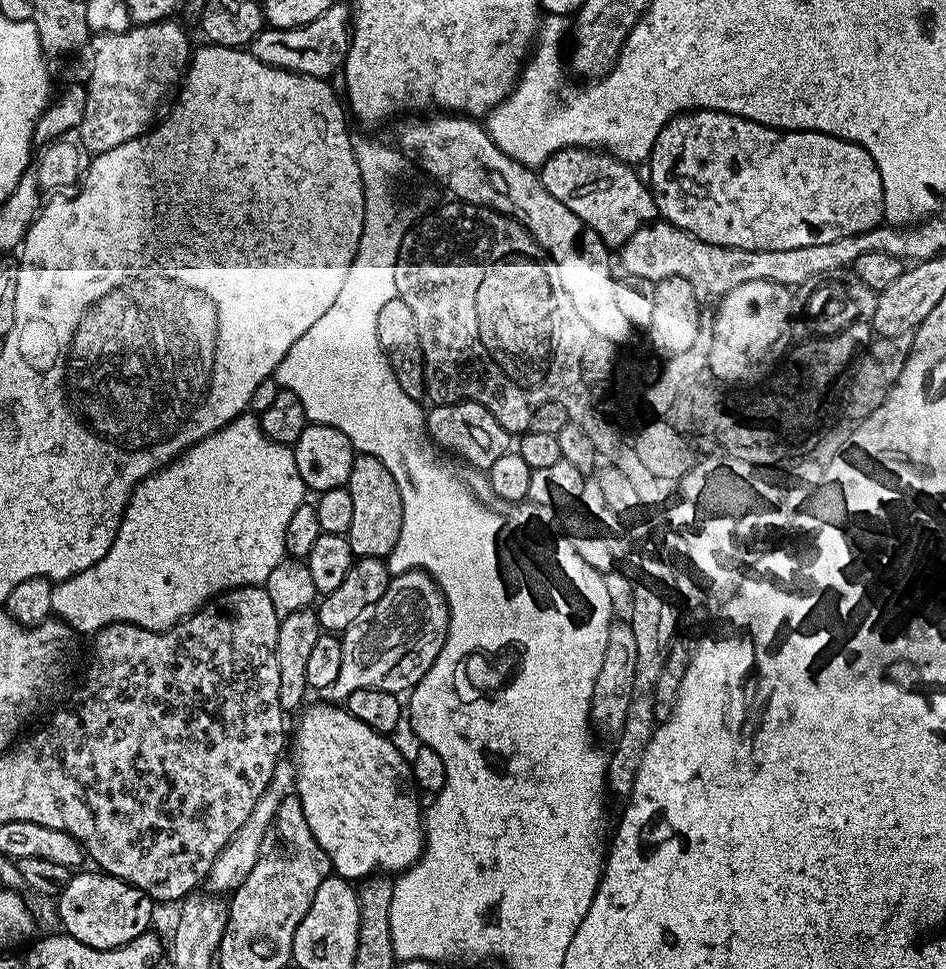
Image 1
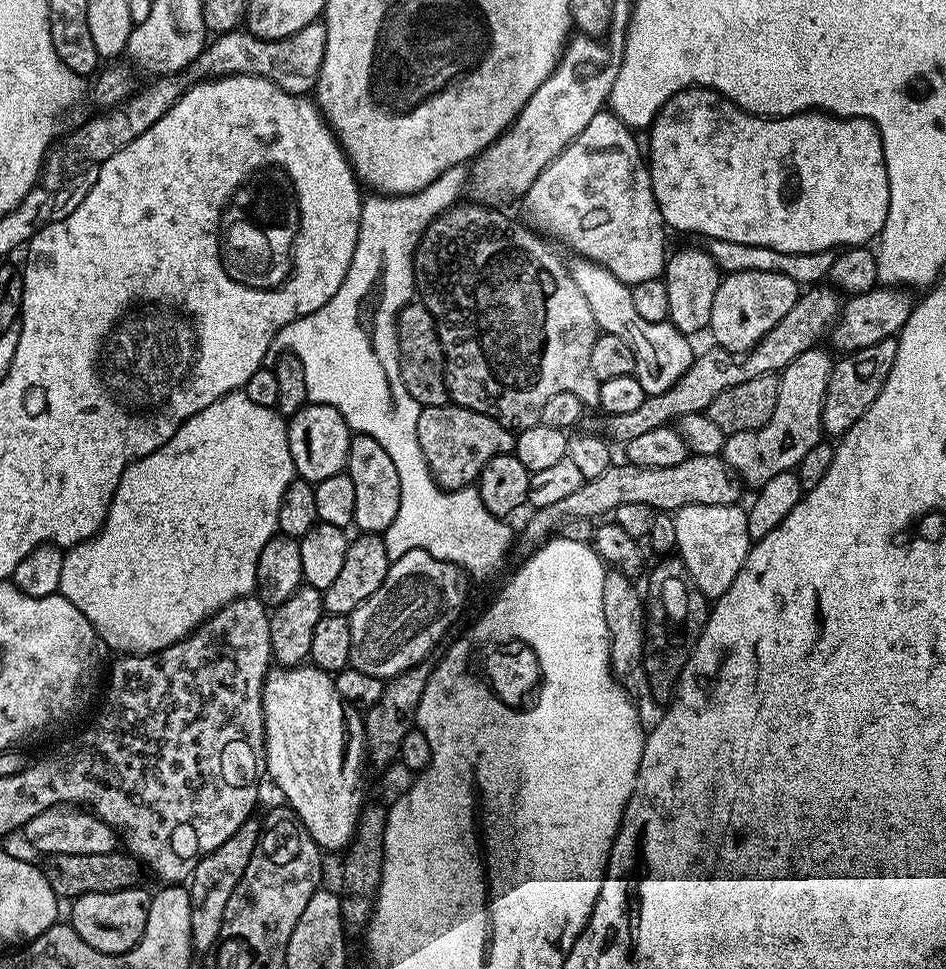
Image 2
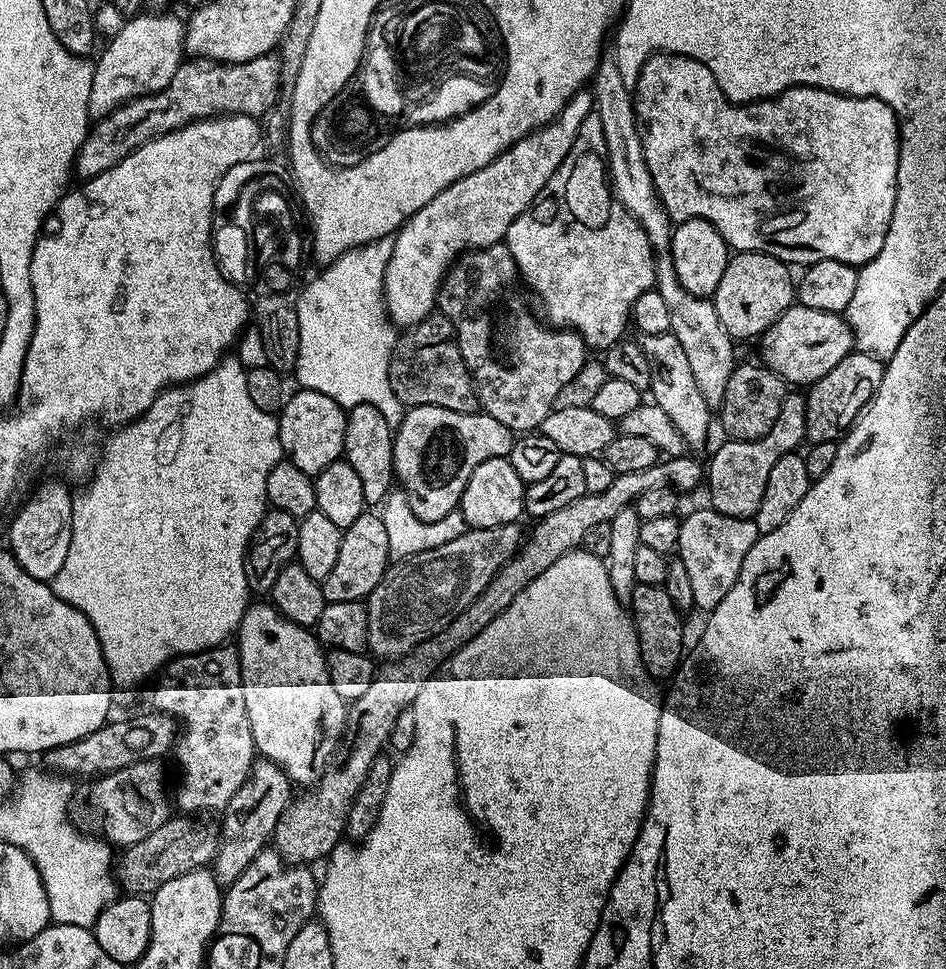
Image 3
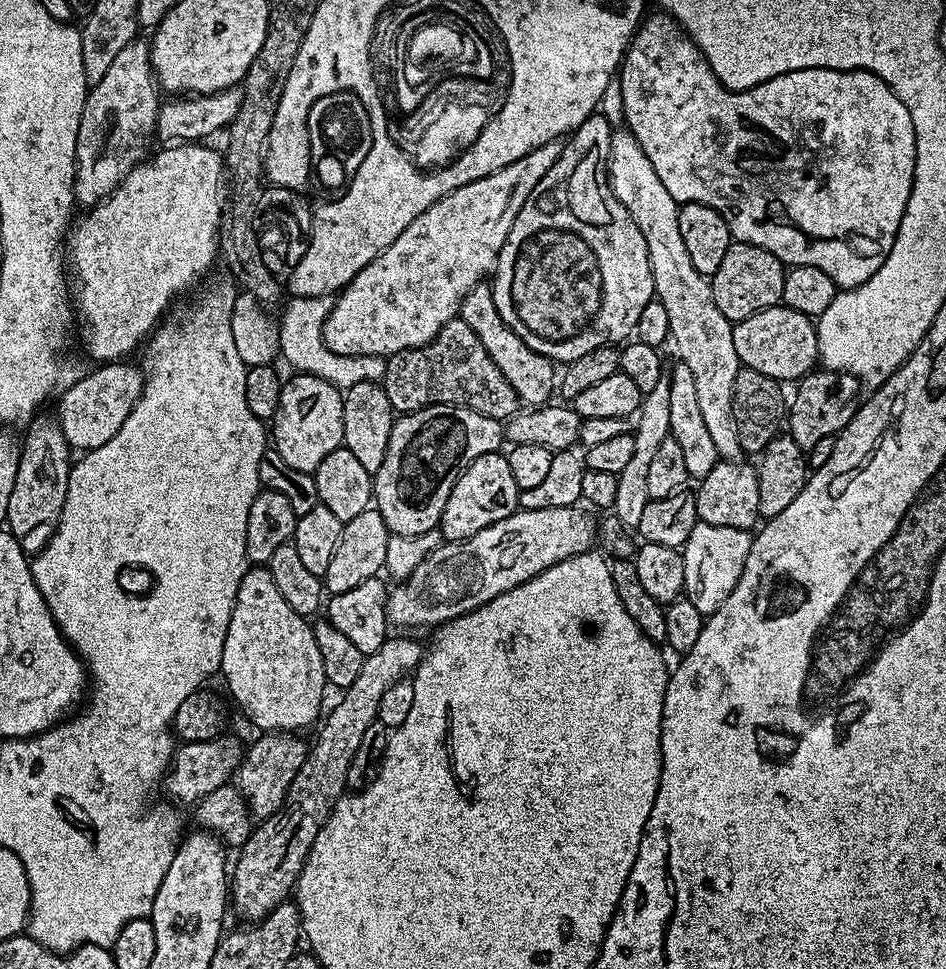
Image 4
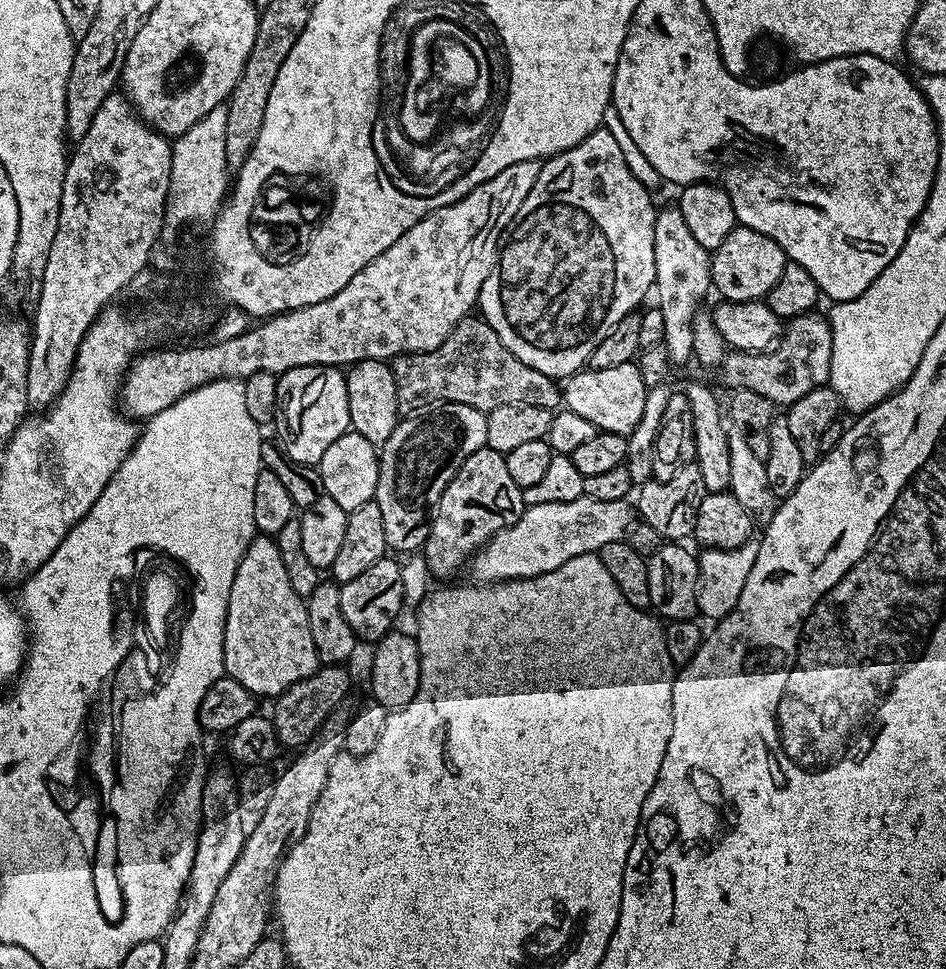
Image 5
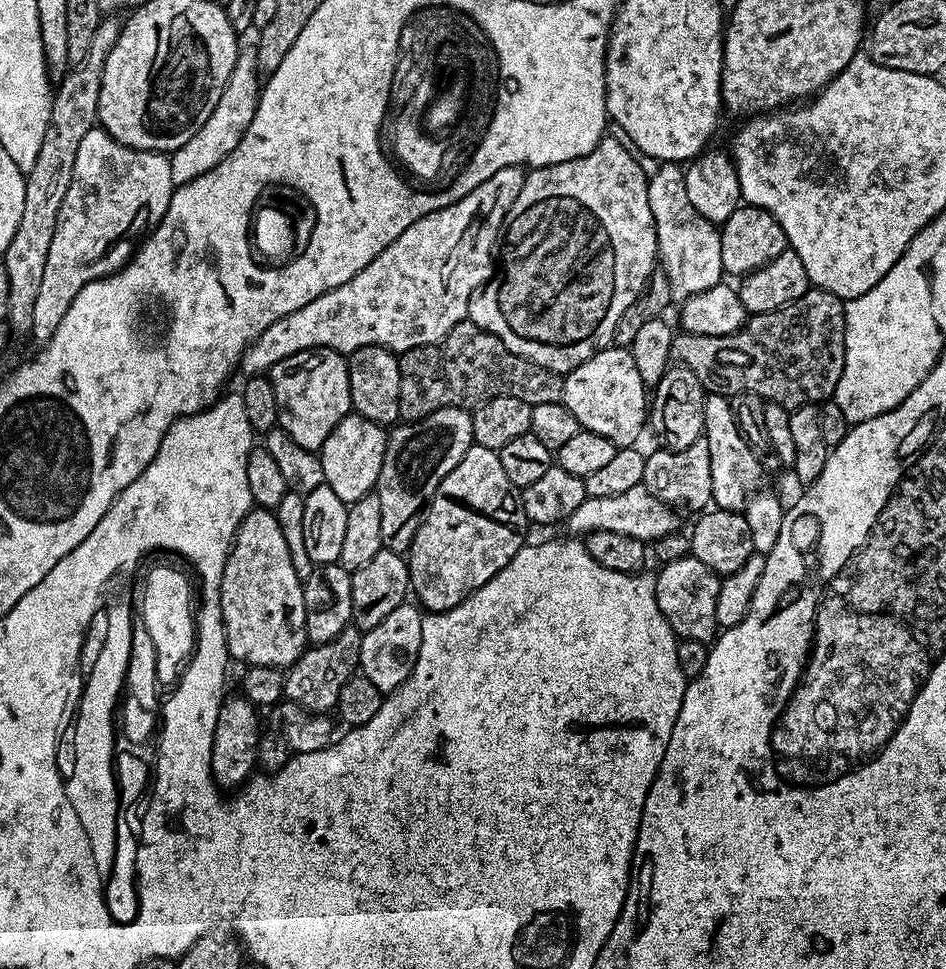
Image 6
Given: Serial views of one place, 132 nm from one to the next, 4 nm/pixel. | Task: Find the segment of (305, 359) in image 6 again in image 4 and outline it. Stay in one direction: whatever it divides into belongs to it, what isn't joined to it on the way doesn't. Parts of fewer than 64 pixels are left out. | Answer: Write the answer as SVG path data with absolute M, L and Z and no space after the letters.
M296 374L293 377L293 380L283 381L277 412L270 424L270 436L273 441L276 439L274 451L282 454L289 466L294 466L294 470L315 473L322 458L343 445L344 397L341 389L317 376Z

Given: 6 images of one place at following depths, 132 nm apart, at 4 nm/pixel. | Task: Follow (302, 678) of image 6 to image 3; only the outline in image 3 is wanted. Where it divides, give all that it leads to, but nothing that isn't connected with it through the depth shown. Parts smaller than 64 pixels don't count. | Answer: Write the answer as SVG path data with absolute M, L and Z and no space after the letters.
M257 759L238 794L234 794L222 809L224 821L218 824L219 844L214 861L216 880L221 886L233 884L246 866L250 866L250 862L269 847L278 822L293 799L294 785L288 775L274 762Z

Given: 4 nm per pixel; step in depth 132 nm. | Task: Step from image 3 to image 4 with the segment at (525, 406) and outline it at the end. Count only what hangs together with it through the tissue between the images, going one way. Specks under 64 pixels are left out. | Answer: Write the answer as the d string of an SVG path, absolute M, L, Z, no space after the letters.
M491 283L474 285L462 298L458 316L466 322L466 326L470 326L470 330L474 330L474 334L478 334L478 342L482 342L494 366L502 370L506 382L510 382L521 405L543 406L549 403L551 396L548 395L554 392L558 384L557 365L547 356L530 350L530 346L526 346L526 342L522 342L522 338L518 338L518 334L514 334L514 330L510 330L506 322L502 322L502 314L498 314L498 306L494 306Z

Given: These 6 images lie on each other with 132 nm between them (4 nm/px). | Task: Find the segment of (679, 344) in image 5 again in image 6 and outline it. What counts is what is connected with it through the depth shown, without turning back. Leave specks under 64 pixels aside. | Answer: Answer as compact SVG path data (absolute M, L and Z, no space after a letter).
M664 162L657 168L660 169L648 176L648 197L650 214L654 214L656 227L658 264L670 282L673 301L683 302L721 283L725 271L722 266L720 229L702 218L702 214L694 210L690 198L686 198L685 169L679 163Z

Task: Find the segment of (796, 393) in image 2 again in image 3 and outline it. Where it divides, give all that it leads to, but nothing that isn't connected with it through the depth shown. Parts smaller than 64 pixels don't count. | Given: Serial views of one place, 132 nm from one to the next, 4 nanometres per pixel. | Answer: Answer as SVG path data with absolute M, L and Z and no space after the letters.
M787 393L784 397L778 421L760 439L727 439L714 452L709 464L706 464L706 488L708 484L709 507L727 517L753 519L761 505L762 493L766 488L766 479L771 467L782 454L797 451L805 441L805 400L799 394Z

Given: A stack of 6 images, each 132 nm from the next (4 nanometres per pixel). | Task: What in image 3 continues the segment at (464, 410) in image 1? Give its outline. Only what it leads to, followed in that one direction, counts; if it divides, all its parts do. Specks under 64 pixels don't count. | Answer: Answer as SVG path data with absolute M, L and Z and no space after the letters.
M442 406L409 407L400 417L392 438L394 450L394 480L404 493L410 510L423 524L433 524L446 518L460 507L460 499L477 466L490 458L502 458L510 454L514 434L498 418L490 418L483 411L455 412Z

